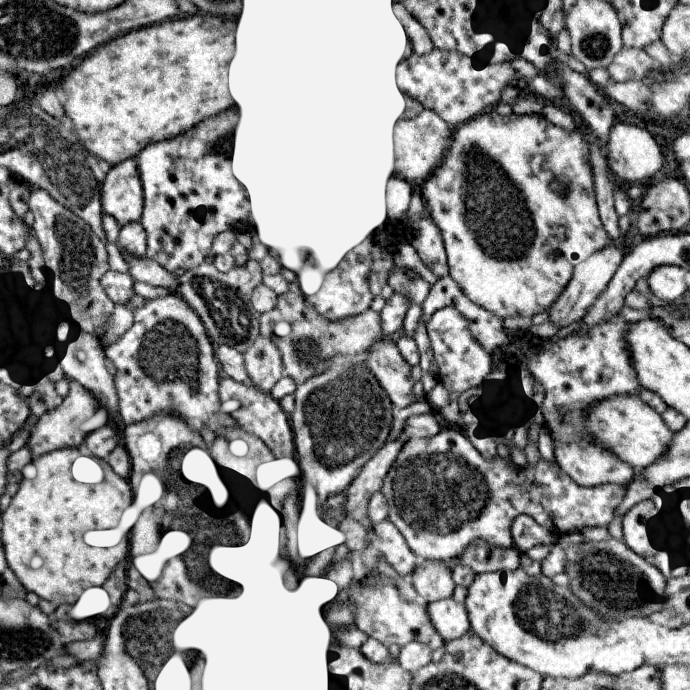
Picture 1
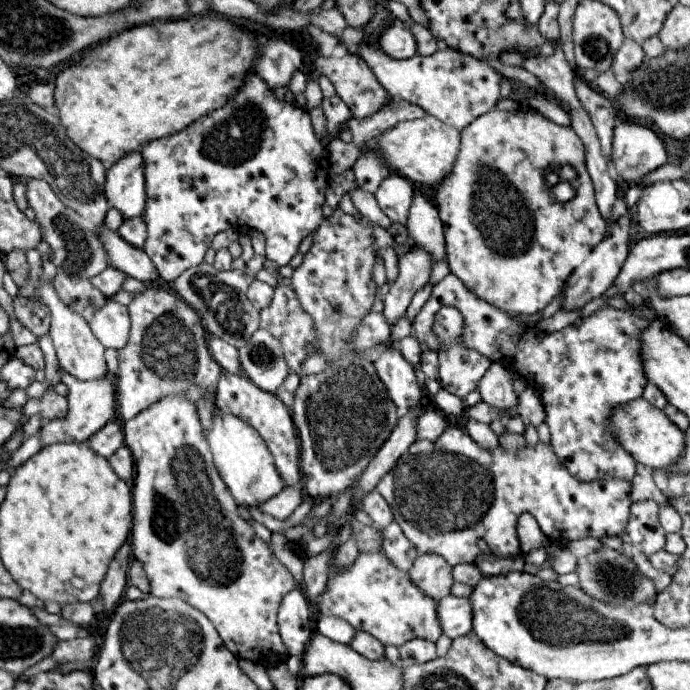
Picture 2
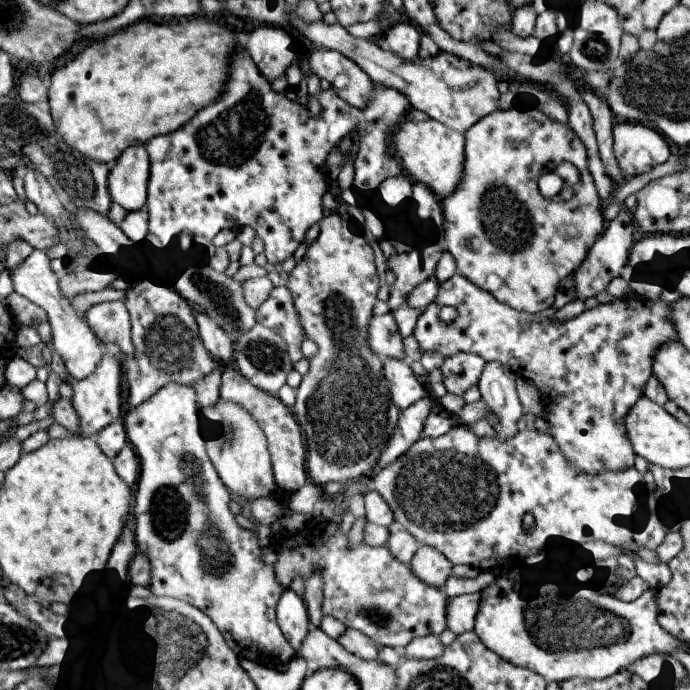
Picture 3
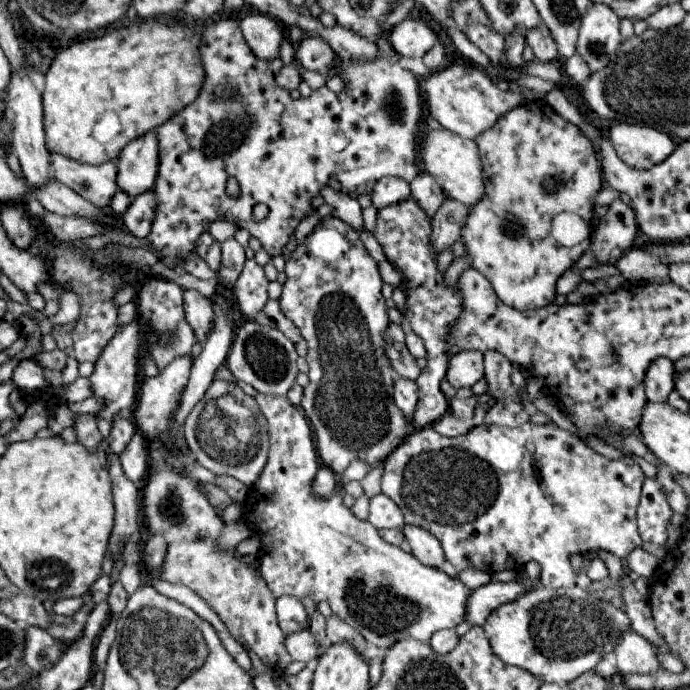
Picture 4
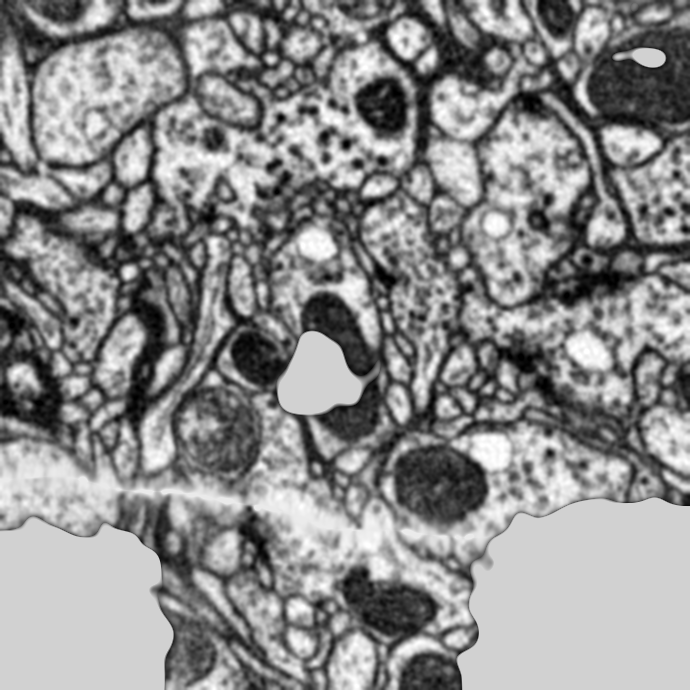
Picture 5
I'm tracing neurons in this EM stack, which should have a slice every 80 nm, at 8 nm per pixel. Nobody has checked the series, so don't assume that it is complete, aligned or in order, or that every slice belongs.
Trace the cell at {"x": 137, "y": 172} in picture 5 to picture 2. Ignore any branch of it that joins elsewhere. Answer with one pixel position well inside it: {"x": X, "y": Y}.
{"x": 125, "y": 191}

